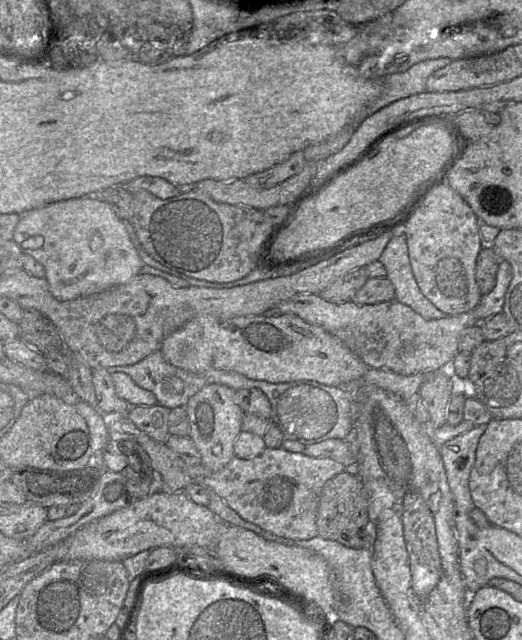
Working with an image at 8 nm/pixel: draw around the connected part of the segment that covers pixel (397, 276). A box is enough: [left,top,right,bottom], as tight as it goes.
[379,234,445,320]

